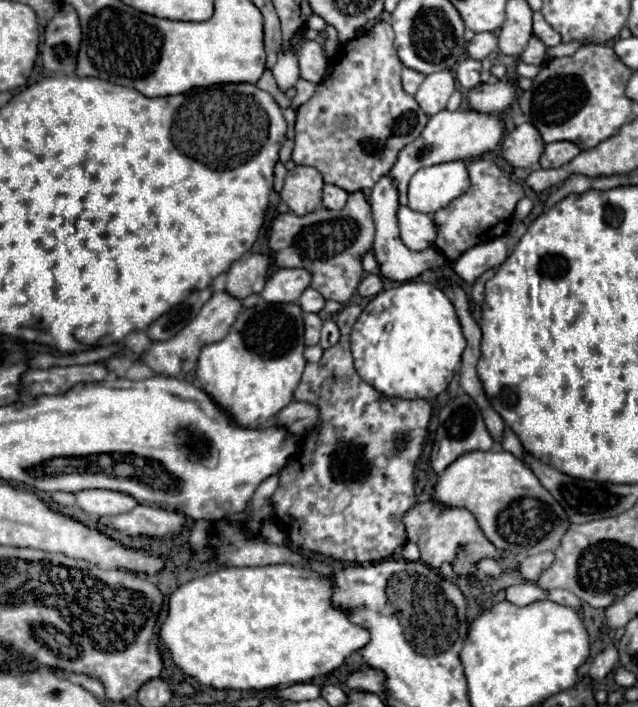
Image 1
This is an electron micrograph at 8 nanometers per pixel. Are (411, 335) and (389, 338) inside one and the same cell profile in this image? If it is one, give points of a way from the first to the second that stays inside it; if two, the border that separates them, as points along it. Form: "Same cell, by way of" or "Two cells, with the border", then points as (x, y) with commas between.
Same cell, by way of (400, 335)

